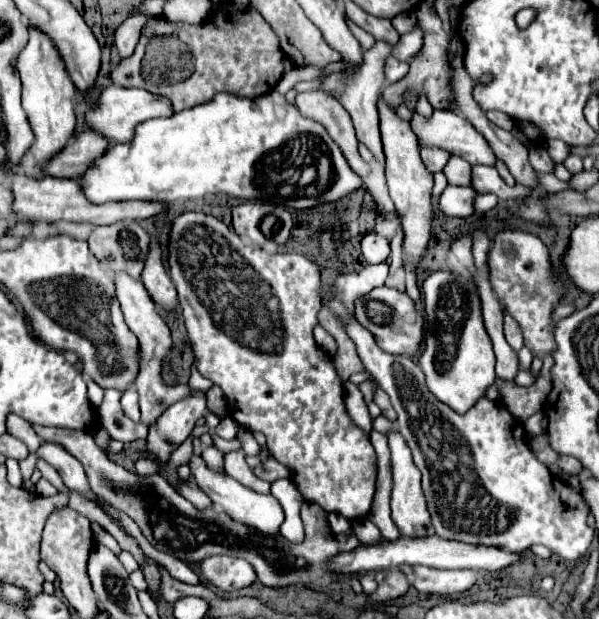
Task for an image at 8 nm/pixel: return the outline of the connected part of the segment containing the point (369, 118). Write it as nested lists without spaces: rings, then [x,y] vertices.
[[[376,42],[372,50],[364,52],[364,62],[358,68],[358,72],[352,72],[352,76],[350,76],[350,72],[336,72],[336,74],[330,74],[328,78],[322,78],[322,90],[324,88],[334,90],[340,96],[340,104],[348,110],[348,114],[354,122],[358,142],[364,144],[380,164],[384,164],[384,152],[382,152],[382,142],[380,142],[376,100],[378,100],[378,94],[380,94],[382,84],[384,84],[384,60],[390,54],[390,50],[392,48],[390,46],[386,48],[384,42]]]

